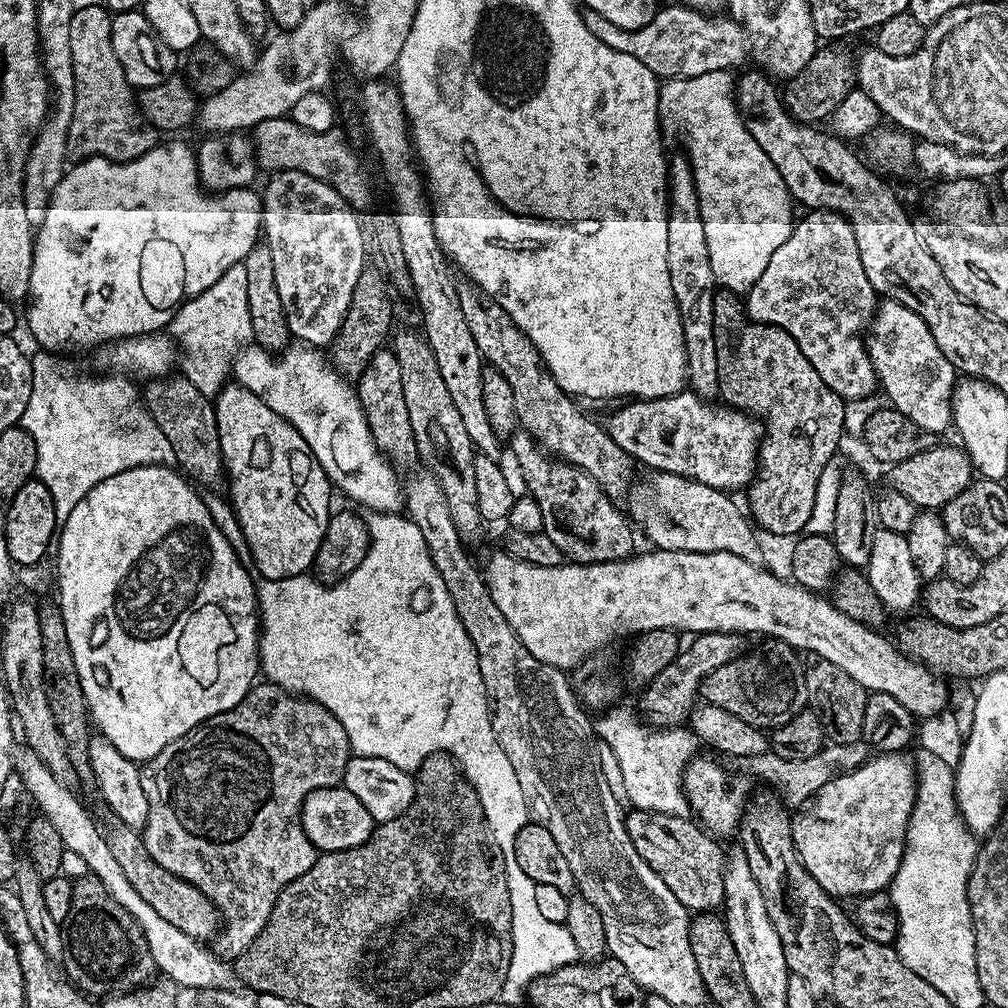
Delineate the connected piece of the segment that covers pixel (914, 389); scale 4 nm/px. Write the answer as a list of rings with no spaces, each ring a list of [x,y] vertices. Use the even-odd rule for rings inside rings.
[[[897,300],[879,301],[866,332],[868,357],[876,371],[879,387],[888,395],[887,403],[897,408],[922,430],[939,434],[953,427],[952,391],[958,383],[956,367],[938,350],[930,326]]]

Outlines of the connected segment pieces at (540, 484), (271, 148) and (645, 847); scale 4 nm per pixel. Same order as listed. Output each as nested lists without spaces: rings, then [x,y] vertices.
[[[513,432],[510,443],[516,455],[516,464],[524,475],[524,484],[528,487],[525,488],[527,495],[532,496],[542,510],[542,531],[569,561],[605,564],[627,560],[637,551],[636,536],[632,533],[629,517],[612,505],[615,504],[613,497],[589,472],[553,456],[529,432]]]
[[[287,115],[266,118],[265,121],[251,129],[250,139],[256,154],[257,165],[265,168],[265,173],[301,172],[310,174],[310,178],[318,178],[326,182],[340,195],[353,210],[368,208],[372,204],[372,180],[364,169],[358,153],[352,144],[340,133],[339,127],[329,132],[314,134],[310,130],[302,130]]]
[[[631,809],[625,813],[624,825],[642,860],[662,878],[684,908],[704,914],[723,907],[724,850],[699,823],[685,816]]]

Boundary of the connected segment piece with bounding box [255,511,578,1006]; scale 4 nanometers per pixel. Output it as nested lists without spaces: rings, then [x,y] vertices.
[[[373,511],[367,521],[372,539],[368,553],[362,558],[362,566],[344,580],[329,586],[305,574],[288,580],[260,578],[255,581],[260,621],[258,668],[278,687],[326,706],[326,710],[342,722],[357,756],[386,758],[386,762],[394,762],[394,766],[407,772],[419,769],[421,762],[435,752],[447,752],[453,756],[464,777],[474,786],[484,807],[492,843],[499,846],[506,862],[512,915],[512,957],[508,980],[499,999],[513,1006],[522,1000],[522,993],[539,976],[566,964],[577,963],[578,946],[574,946],[567,924],[546,922],[546,918],[538,914],[538,905],[534,903],[537,885],[526,878],[514,858],[518,830],[530,820],[526,794],[522,794],[522,786],[518,786],[518,774],[514,774],[506,750],[496,741],[488,691],[482,682],[474,642],[470,642],[470,634],[466,634],[458,610],[454,610],[454,602],[450,602],[446,582],[442,582],[442,574],[438,574],[430,558],[426,538],[422,538],[422,530],[418,530],[412,519],[400,514]]]

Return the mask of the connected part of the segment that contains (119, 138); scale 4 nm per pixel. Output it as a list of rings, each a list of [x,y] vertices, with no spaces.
[[[96,3],[94,6],[82,6],[77,8],[70,21],[70,54],[73,58],[74,74],[74,112],[73,118],[70,119],[68,130],[68,154],[73,161],[89,160],[92,156],[104,156],[108,160],[137,160],[142,154],[146,154],[150,149],[156,147],[158,143],[158,133],[149,120],[145,120],[144,115],[140,112],[140,106],[137,97],[134,95],[132,83],[126,78],[122,70],[122,62],[118,62],[118,54],[114,54],[114,42],[112,41],[112,17],[113,13],[109,12],[103,3]]]

